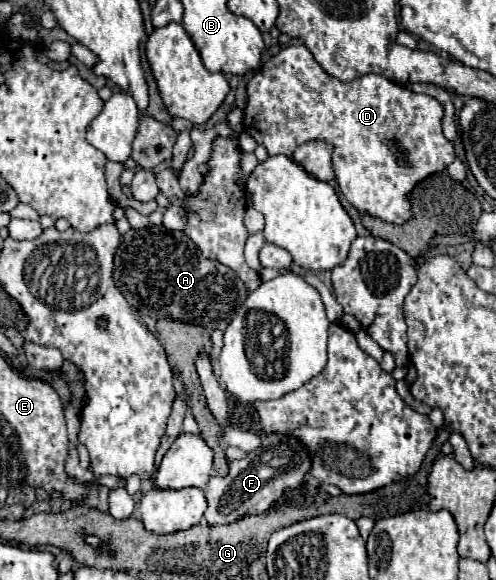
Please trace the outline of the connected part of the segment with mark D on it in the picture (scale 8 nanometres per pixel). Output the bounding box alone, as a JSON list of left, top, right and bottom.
[244,45,454,225]

